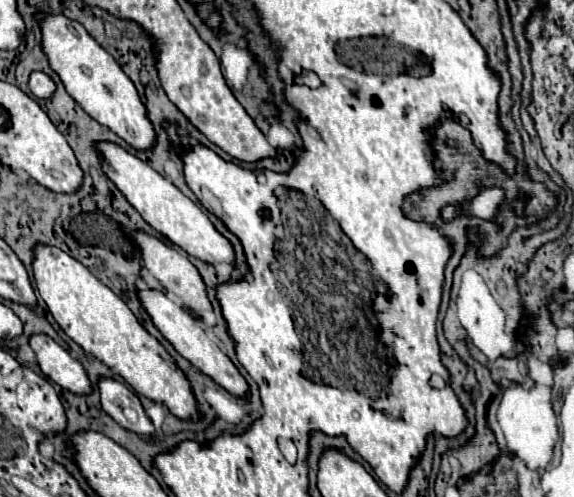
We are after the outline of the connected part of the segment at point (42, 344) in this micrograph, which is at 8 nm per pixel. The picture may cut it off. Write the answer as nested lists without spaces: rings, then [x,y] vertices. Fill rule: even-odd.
[[[33,334],[29,338],[29,346],[37,356],[37,364],[41,372],[55,384],[75,394],[91,392],[89,378],[79,360],[75,360],[65,348],[61,348],[47,334]]]

